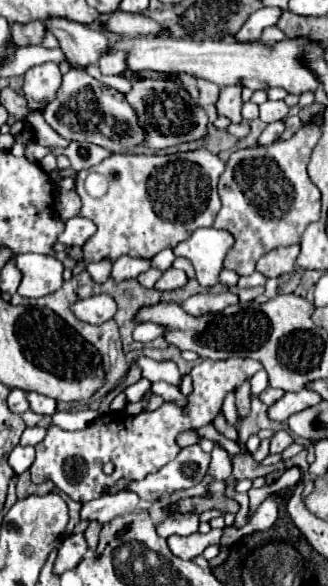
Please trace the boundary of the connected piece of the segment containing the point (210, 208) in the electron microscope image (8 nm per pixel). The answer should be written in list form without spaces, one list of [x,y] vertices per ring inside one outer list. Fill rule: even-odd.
[[[192,150],[192,152],[176,152],[176,154],[112,154],[102,164],[92,170],[78,172],[76,178],[76,192],[82,198],[82,212],[80,216],[92,220],[98,230],[96,234],[84,244],[84,260],[86,262],[100,262],[110,260],[116,262],[120,256],[130,258],[154,258],[164,248],[174,248],[178,242],[186,240],[196,228],[212,226],[216,214],[220,212],[220,198],[216,192],[216,184],[220,174],[224,172],[224,162],[220,156],[208,150]],[[90,172],[98,172],[108,180],[108,192],[102,198],[92,198],[86,188],[84,180]]]

